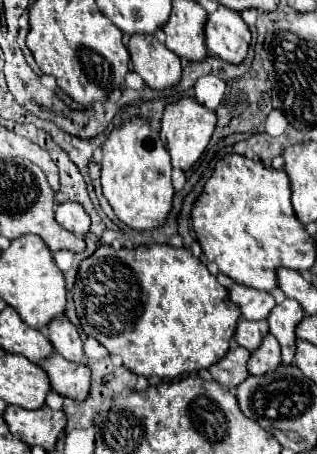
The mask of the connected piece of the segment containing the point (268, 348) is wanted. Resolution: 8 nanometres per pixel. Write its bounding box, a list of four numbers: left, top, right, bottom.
[249,335,281,375]

